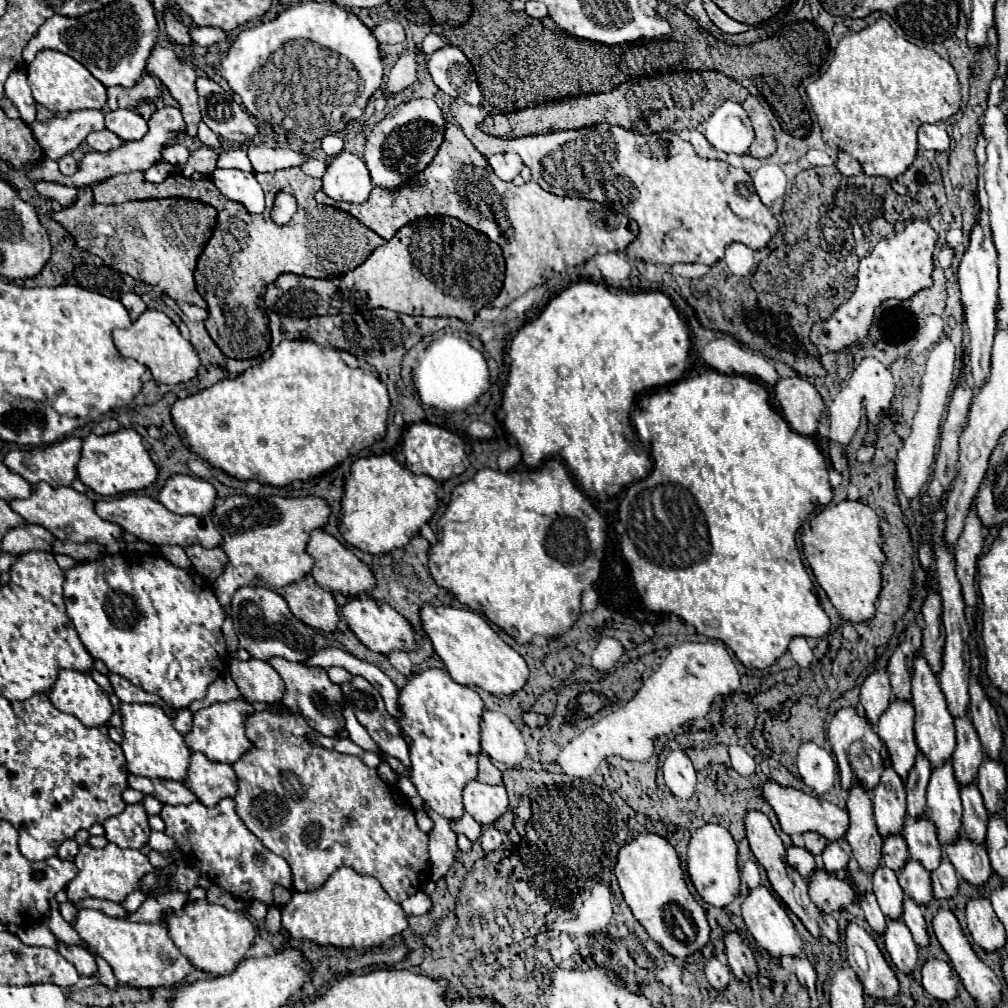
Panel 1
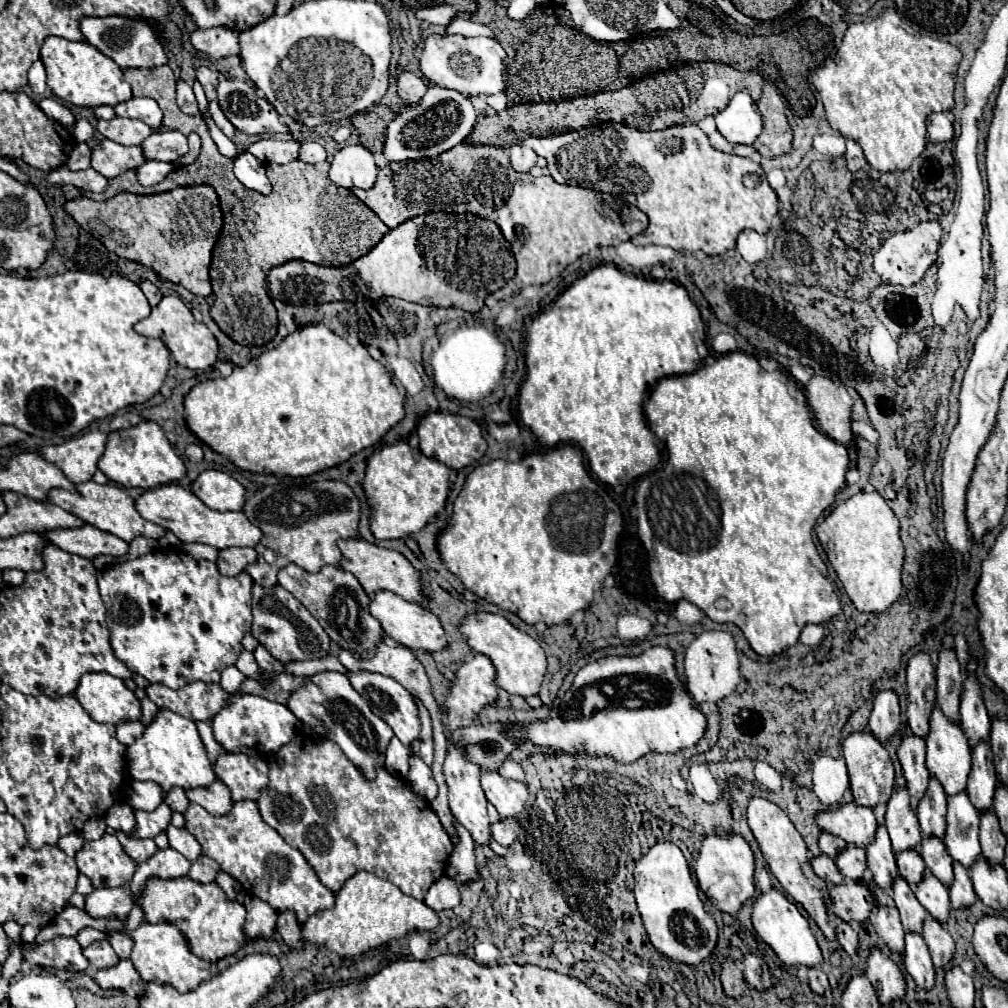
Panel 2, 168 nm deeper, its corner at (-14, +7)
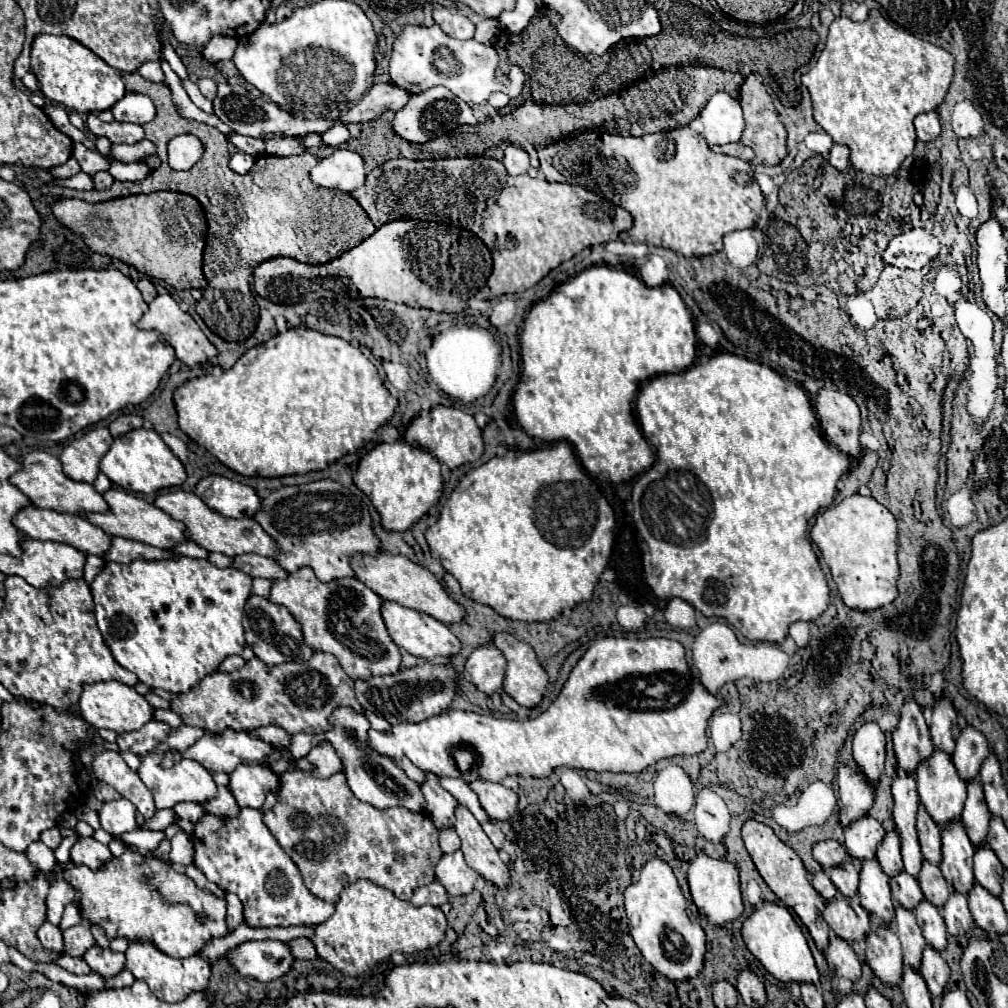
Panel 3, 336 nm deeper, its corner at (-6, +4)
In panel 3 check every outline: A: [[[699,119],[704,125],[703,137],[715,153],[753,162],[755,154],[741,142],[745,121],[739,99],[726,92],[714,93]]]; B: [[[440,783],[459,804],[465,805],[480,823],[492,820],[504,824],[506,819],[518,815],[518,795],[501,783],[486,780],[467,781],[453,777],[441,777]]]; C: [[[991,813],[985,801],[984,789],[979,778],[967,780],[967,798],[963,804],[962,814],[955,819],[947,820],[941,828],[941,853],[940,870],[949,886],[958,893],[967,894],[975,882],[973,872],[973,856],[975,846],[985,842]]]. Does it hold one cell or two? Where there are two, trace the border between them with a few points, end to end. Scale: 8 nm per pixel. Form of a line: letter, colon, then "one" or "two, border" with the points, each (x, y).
A: two, border (740, 142), (735, 141), (711, 146)
B: two, border (469, 784), (469, 787), (477, 796), (481, 807), (490, 819)
C: two, border (959, 817), (965, 827), (969, 841), (974, 846)

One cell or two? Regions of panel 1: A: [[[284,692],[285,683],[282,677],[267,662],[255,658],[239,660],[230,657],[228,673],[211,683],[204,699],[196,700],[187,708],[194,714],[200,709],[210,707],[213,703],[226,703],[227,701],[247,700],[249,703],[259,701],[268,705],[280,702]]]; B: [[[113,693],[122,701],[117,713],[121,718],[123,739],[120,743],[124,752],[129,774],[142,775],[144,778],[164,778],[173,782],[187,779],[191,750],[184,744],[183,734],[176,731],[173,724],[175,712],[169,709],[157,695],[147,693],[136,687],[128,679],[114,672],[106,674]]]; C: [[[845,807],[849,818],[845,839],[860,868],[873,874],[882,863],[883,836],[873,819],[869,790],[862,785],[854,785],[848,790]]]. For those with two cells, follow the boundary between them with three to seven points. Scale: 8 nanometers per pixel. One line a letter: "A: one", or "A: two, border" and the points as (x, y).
A: two, border (228, 673), (237, 686), (243, 699)
B: two, border (122, 702), (155, 703), (172, 716)
C: one

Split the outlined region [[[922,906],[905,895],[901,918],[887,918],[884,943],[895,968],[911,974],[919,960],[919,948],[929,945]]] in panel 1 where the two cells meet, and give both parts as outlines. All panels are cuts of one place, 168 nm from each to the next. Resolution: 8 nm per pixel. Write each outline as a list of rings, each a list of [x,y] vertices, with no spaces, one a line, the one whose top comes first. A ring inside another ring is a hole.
[[[905,895],[903,900],[903,913],[901,916],[906,927],[912,933],[914,941],[921,947],[929,945],[929,933],[924,920],[922,906],[918,905],[911,897]]]
[[[887,918],[884,943],[895,968],[904,974],[911,974],[919,960],[919,945],[901,918]]]

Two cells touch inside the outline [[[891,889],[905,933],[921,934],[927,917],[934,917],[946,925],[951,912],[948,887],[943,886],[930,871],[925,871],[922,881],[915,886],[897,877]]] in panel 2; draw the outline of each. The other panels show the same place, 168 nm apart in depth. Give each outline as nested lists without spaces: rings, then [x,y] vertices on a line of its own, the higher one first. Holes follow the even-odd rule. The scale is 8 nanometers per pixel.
[[[925,871],[922,881],[913,888],[918,902],[926,908],[929,917],[934,917],[940,924],[946,925],[951,912],[948,887],[943,886],[930,871]]]
[[[897,877],[891,889],[893,890],[891,897],[898,909],[905,933],[921,934],[929,914],[926,908],[918,902],[913,886],[908,885],[903,878]]]

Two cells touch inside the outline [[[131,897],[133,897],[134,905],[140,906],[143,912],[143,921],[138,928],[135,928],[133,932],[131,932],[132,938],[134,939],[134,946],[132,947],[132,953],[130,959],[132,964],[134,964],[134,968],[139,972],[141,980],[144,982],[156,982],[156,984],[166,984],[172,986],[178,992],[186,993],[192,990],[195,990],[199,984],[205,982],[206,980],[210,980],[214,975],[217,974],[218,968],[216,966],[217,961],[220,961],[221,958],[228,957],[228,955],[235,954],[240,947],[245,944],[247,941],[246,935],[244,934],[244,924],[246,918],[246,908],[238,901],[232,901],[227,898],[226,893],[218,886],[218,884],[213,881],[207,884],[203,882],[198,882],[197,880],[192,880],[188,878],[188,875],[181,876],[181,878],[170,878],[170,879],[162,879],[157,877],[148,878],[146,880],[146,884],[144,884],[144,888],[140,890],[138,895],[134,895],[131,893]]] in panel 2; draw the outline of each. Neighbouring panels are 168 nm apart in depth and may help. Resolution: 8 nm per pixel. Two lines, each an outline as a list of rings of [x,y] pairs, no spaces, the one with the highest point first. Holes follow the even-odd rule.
[[[188,875],[170,879],[152,877],[146,880],[144,888],[140,890],[138,895],[131,893],[131,897],[133,897],[134,905],[140,906],[143,912],[143,921],[149,924],[173,924],[184,935],[190,951],[206,962],[216,964],[221,958],[235,954],[247,941],[243,930],[247,914],[246,908],[238,901],[229,900],[226,893],[215,881],[204,884],[188,878]]]
[[[142,921],[142,924],[131,932],[131,935],[134,946],[130,959],[144,982],[166,984],[178,992],[186,993],[195,990],[199,984],[210,980],[218,972],[216,964],[206,962],[190,951],[184,935],[173,924],[149,924]]]

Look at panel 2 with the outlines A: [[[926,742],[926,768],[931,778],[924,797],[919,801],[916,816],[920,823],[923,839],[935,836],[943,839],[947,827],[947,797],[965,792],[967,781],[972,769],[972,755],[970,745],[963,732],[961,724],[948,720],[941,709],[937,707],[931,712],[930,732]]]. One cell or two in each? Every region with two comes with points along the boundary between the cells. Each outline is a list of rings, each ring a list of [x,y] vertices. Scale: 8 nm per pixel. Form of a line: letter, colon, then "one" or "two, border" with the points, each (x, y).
A: two, border (931, 776), (940, 784), (947, 796)

